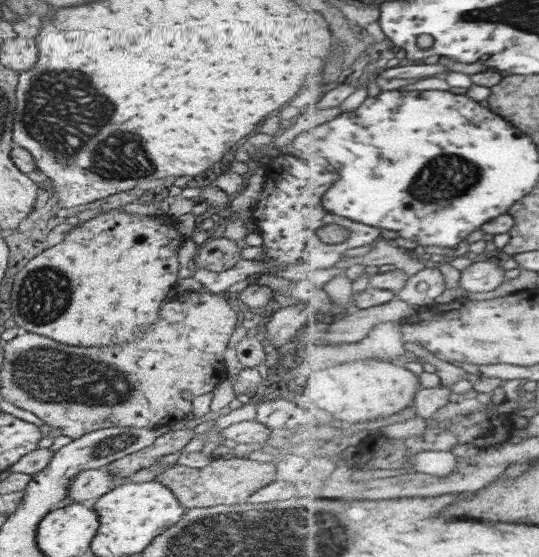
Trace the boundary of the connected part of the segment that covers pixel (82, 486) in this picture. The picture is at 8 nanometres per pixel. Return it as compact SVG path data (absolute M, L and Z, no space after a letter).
M104 467L94 470L82 470L72 476L68 490L68 500L76 503L88 503L106 494L115 487L129 483L130 479L122 475L112 475Z

